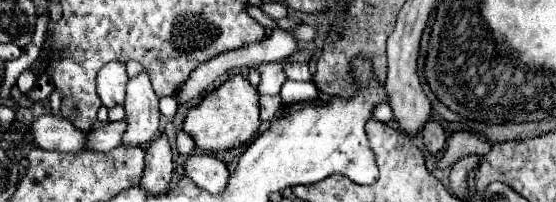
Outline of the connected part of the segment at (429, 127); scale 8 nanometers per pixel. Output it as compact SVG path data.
M427 120L427 124L425 124L425 128L423 128L421 134L423 134L423 144L425 144L425 148L427 148L433 156L437 156L437 154L445 148L447 134L445 134L445 130L441 128L439 122Z

